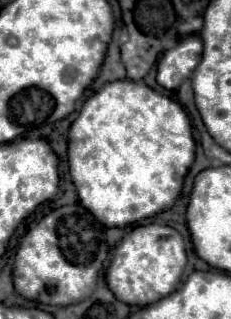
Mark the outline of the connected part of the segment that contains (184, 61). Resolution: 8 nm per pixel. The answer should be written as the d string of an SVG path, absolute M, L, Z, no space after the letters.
M187 37L177 47L163 53L157 65L157 83L165 89L177 89L201 61L201 39Z

